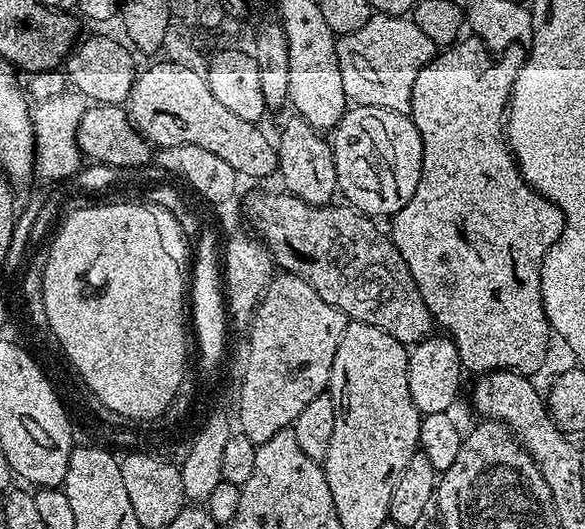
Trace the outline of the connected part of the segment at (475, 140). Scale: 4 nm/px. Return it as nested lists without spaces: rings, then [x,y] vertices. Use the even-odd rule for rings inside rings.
[[[465,36],[456,44],[442,49],[437,57],[425,65],[423,72],[419,72],[419,76],[415,80],[409,114],[421,137],[421,175],[419,184],[415,188],[415,196],[411,196],[411,200],[407,200],[405,207],[391,218],[393,243],[395,248],[399,248],[399,256],[403,256],[403,260],[407,260],[407,268],[411,268],[411,276],[415,276],[415,284],[419,288],[419,296],[423,296],[423,304],[427,304],[427,308],[433,313],[434,323],[440,329],[442,326],[445,329],[442,331],[457,345],[462,367],[468,373],[470,370],[475,374],[474,376],[482,376],[499,370],[517,371],[529,376],[533,374],[532,370],[537,370],[544,364],[545,357],[549,354],[551,327],[543,308],[541,269],[551,244],[555,244],[555,240],[559,240],[559,236],[563,232],[565,217],[552,200],[544,198],[522,176],[517,161],[513,158],[513,152],[509,149],[504,127],[507,121],[509,96],[513,93],[513,85],[526,57],[527,50],[524,46],[509,46],[494,56],[480,38]]]

